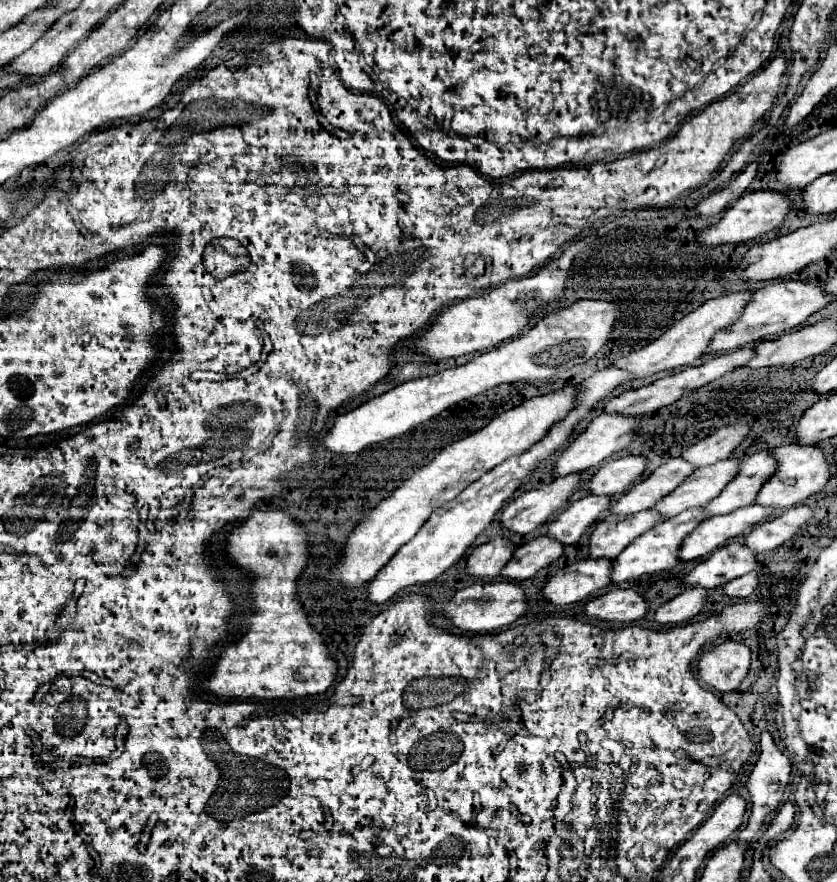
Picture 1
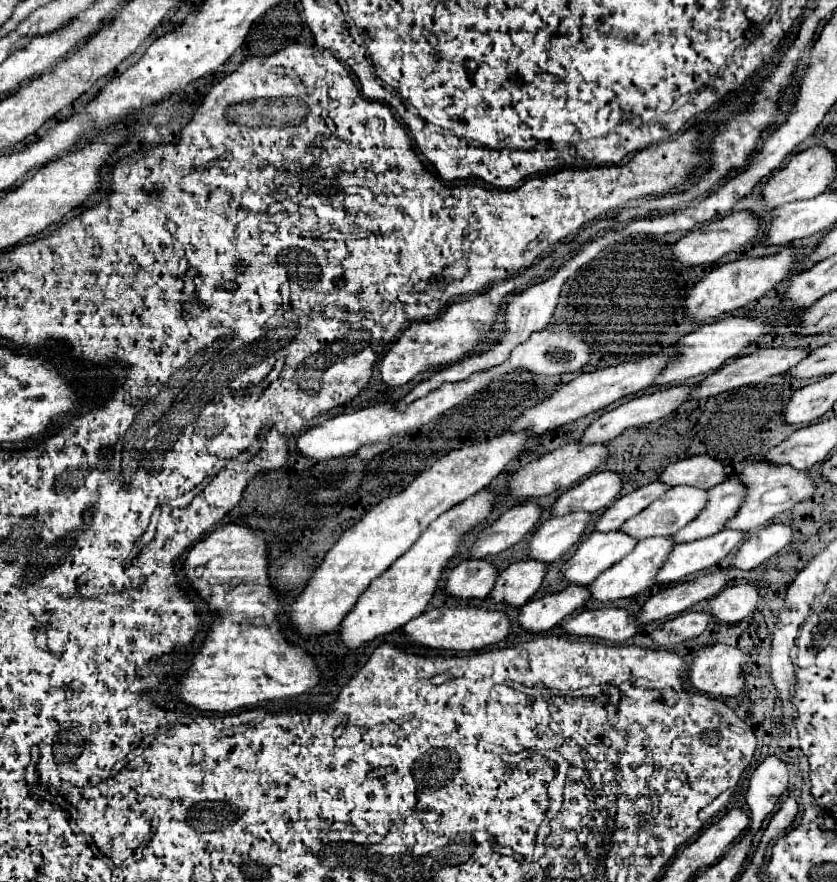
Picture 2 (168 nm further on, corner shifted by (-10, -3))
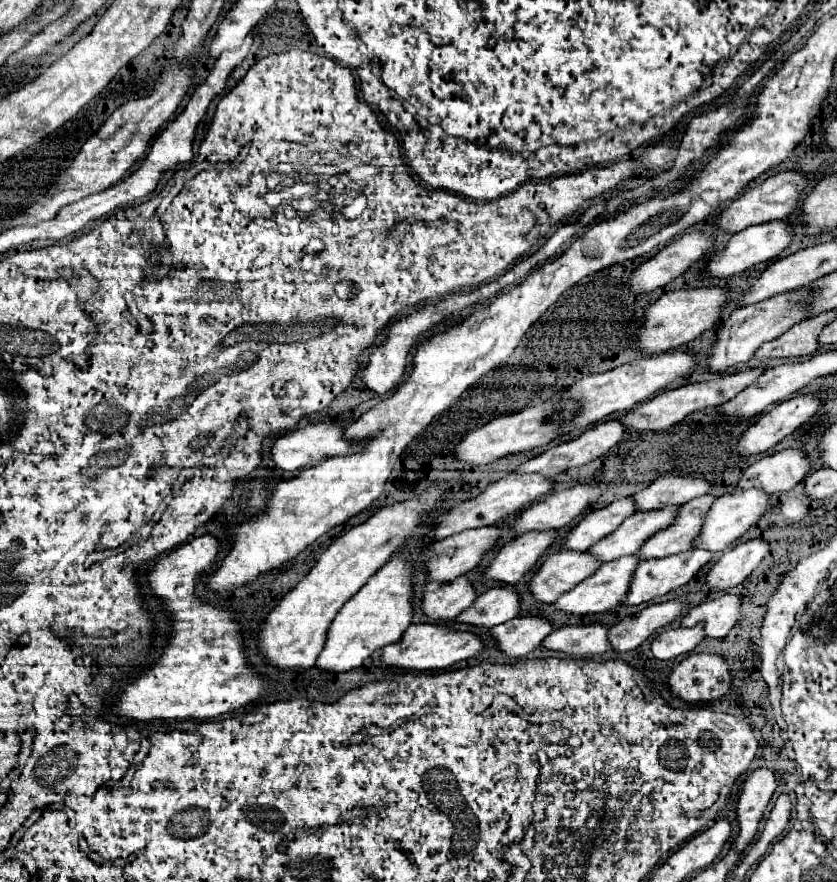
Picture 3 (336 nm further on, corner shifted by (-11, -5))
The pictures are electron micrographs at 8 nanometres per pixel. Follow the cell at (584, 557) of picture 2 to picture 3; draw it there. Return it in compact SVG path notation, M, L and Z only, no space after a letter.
M559 550L551 552L543 566L531 578L531 592L539 602L553 604L563 592L569 592L599 568L599 560L591 556L589 550L575 552L575 550Z

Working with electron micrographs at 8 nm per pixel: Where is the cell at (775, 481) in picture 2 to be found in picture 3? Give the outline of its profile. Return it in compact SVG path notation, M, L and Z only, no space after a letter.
M737 488L731 494L725 494L721 498L717 498L705 518L703 530L697 538L697 548L705 548L711 552L723 552L727 550L737 538L741 538L751 526L755 526L767 512L769 512L769 502L771 496L767 496L765 492L759 492L759 488Z

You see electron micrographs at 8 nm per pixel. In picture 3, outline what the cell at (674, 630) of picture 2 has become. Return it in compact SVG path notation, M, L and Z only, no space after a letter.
M671 628L657 634L651 642L653 656L659 660L671 660L681 654L689 654L703 640L703 628Z

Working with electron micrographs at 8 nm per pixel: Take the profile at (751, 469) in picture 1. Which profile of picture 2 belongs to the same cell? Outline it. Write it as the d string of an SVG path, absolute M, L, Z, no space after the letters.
M732 476L726 482L710 488L706 508L690 524L686 524L670 538L676 544L708 538L724 528L726 518L732 518L734 510L738 510L740 504L742 504L742 486L738 482L738 476Z

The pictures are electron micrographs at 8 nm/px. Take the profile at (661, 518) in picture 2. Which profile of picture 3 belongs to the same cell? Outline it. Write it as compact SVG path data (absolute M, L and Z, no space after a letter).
M659 508L659 512L635 512L613 534L599 540L591 548L591 552L601 562L611 562L625 554L635 554L639 552L639 544L643 544L647 536L653 536L655 532L667 528L667 524L675 522L675 516L679 516L679 508Z

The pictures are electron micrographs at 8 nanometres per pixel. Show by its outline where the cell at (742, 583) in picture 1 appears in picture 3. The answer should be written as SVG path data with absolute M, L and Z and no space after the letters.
M723 594L713 600L691 608L683 618L683 626L703 624L705 634L713 638L723 638L741 618L741 598L735 594Z

